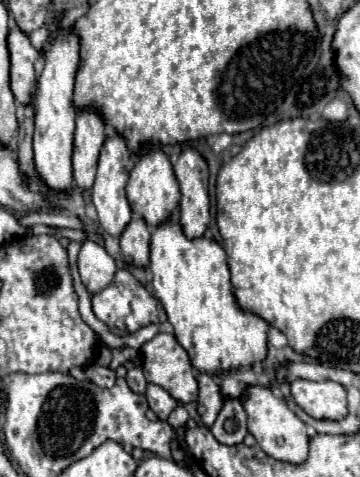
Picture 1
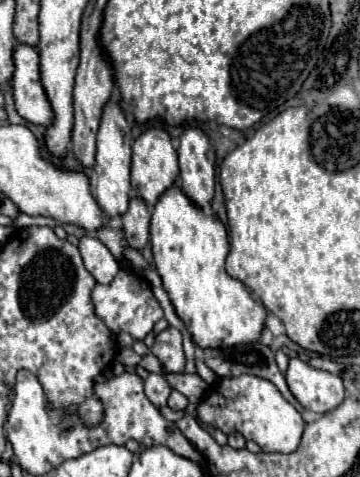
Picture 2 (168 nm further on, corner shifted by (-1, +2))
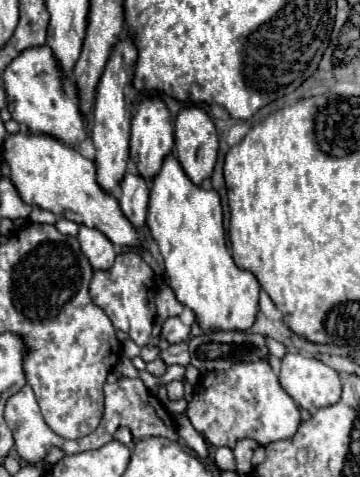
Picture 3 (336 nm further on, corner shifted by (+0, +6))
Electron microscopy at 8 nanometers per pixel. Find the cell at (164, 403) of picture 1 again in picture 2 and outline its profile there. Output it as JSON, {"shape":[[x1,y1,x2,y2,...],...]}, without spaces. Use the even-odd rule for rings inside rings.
{"shape":[[149,374,145,380,145,394,157,408,163,408,163,406,167,406,171,386,167,384,163,374]]}

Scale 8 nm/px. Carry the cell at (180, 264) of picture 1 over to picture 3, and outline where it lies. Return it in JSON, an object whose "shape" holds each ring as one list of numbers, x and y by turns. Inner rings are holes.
{"shape":[[170,154,152,180,146,224,164,258,166,282,178,302,188,306,202,330,248,330,258,314,258,280,240,270,226,246,220,196,190,182,180,162]]}

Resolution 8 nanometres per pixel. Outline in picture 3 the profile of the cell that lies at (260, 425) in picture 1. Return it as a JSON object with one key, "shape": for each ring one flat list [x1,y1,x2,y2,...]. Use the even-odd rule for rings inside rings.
{"shape":[[240,362,226,372,210,372,198,384,188,404,188,420,214,446,232,448,240,438,252,438,260,446,288,440,300,426,300,412,290,394,280,386,268,362]]}

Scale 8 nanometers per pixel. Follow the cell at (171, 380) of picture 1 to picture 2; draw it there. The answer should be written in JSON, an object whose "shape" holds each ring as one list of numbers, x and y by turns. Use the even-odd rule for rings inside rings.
{"shape":[[169,326,161,334,157,334,155,340,157,342,153,344,151,352,161,360,163,370,183,372,185,354,183,354,183,344,181,344,181,332,177,328]]}

